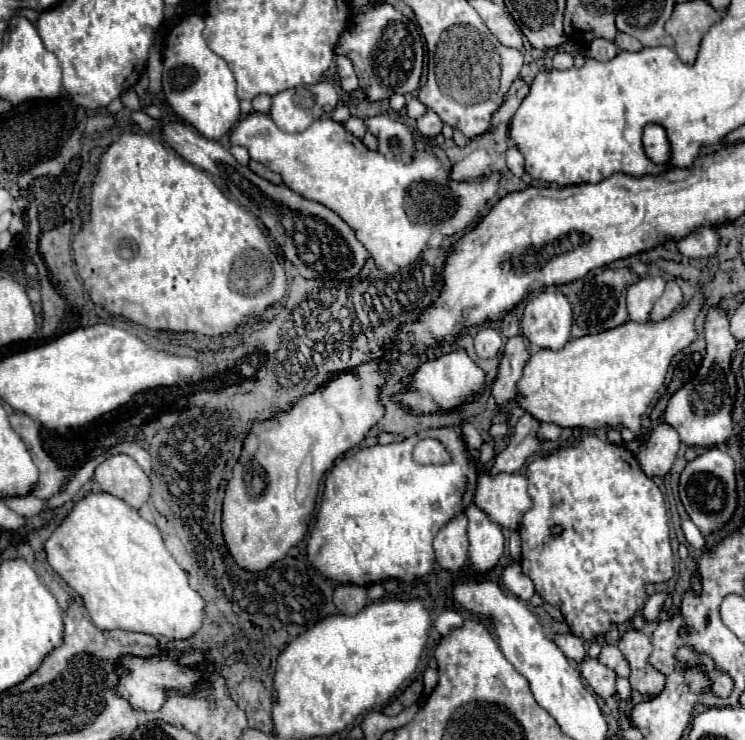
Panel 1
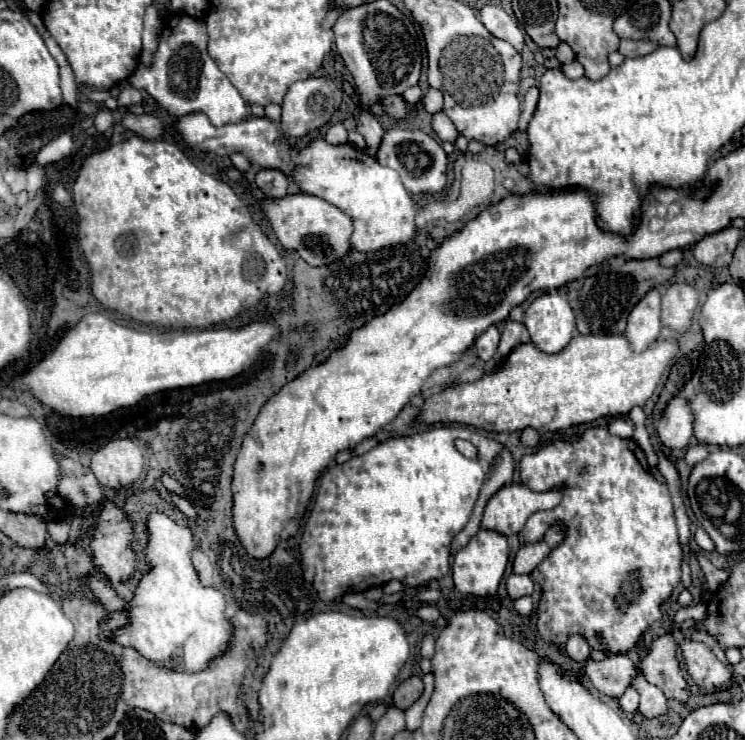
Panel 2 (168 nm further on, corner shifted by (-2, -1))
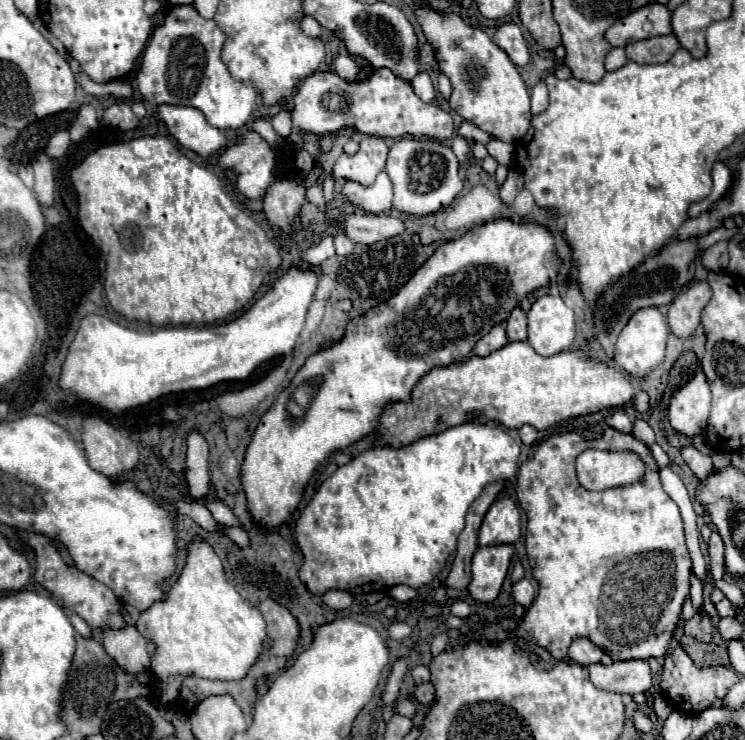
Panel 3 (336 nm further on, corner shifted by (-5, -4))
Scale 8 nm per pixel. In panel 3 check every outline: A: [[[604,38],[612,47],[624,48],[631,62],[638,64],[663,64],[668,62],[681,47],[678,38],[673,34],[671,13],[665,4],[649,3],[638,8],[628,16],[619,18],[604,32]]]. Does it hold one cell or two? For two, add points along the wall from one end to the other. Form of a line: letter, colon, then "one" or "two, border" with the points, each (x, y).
A: two, border (672, 33), (668, 32), (664, 35), (634, 40), (625, 49)

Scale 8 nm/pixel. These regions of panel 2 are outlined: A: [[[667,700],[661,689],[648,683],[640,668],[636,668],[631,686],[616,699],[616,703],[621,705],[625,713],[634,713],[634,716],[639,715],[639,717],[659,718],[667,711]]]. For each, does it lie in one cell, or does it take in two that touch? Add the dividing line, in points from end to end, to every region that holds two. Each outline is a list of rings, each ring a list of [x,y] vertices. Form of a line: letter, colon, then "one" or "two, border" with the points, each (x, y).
A: two, border (631, 686), (638, 692), (639, 696), (637, 714)

